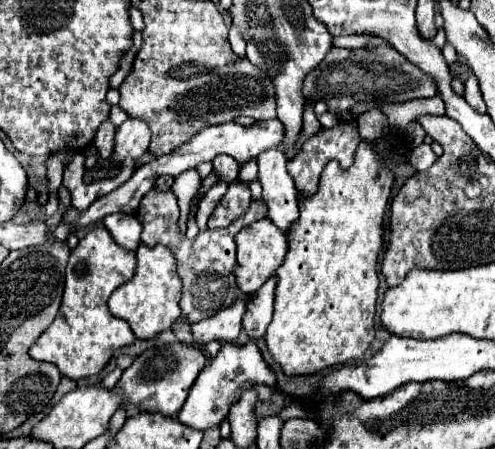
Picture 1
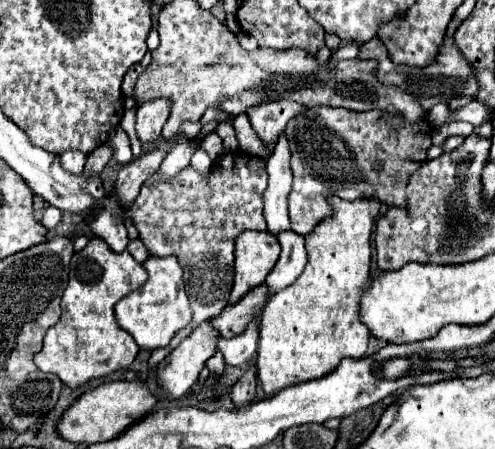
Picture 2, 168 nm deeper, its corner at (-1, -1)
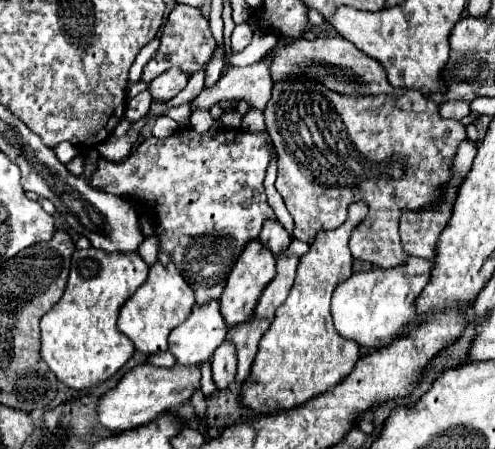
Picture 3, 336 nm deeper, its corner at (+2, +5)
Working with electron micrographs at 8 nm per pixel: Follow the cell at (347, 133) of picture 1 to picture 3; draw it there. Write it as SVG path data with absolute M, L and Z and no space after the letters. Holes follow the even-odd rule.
M301 80L281 82L281 86L277 86L277 84L273 86L273 98L269 102L269 110L265 110L265 122L267 122L269 136L271 136L277 152L279 152L279 174L277 174L277 180L275 180L275 188L283 196L285 206L287 206L289 214L295 220L293 236L297 240L303 240L303 242L313 242L313 238L315 238L315 234L319 230L333 230L333 228L339 228L343 224L343 220L347 218L347 206L351 202L363 200L369 206L369 216L367 216L367 220L363 220L353 230L353 248L351 248L351 252L353 252L355 258L367 260L367 262L371 262L375 266L381 266L381 268L399 266L401 262L405 262L407 256L403 254L401 244L399 244L397 222L399 222L399 218L401 218L401 214L405 210L421 210L421 208L433 204L439 198L439 184L443 184L443 182L447 182L451 178L449 164L451 164L461 140L467 138L463 124L459 124L457 120L443 120L439 116L439 106L435 102L427 102L427 98L421 96L417 90L407 90L399 98L391 98L391 96L385 96L385 98L341 98L337 92L329 92L325 86L321 86L321 92L317 92L317 88L309 88Z

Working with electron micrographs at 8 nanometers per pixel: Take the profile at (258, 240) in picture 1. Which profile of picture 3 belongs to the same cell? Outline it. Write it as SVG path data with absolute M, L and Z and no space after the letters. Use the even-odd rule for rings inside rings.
M259 240L247 242L247 246L243 248L239 260L235 262L235 266L229 274L227 286L225 286L223 296L219 300L221 314L229 326L235 326L239 322L249 320L249 314L253 312L253 306L257 304L257 294L261 294L261 290L271 282L271 278L275 274L275 264L277 264L277 258L267 246L263 246Z

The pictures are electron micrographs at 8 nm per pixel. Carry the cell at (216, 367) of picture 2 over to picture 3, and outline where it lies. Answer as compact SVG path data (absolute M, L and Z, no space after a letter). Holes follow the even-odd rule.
M207 360L207 362L199 364L199 368L201 368L201 390L207 396L207 394L211 394L211 392L217 390L217 386L213 382L213 374L211 374L211 362Z

